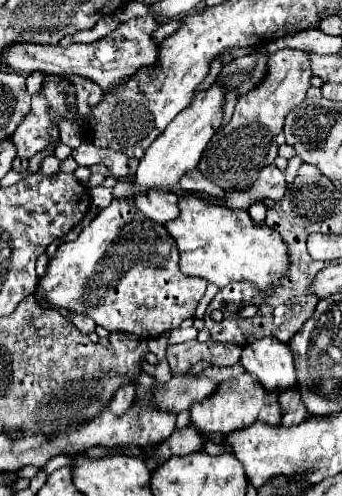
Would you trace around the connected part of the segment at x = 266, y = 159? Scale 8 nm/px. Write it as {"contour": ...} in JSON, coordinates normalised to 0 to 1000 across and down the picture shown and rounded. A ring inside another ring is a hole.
{"contour":[[[830,97],[784,109],[778,161],[766,161],[766,169],[737,177],[719,194],[696,198],[673,246],[637,262],[602,294],[579,331],[585,347],[661,387],[725,383],[749,367],[760,343],[795,331],[813,315],[813,290],[801,278],[825,266],[836,230],[889,202],[895,181],[906,177],[906,157],[912,145],[901,105]]]}

